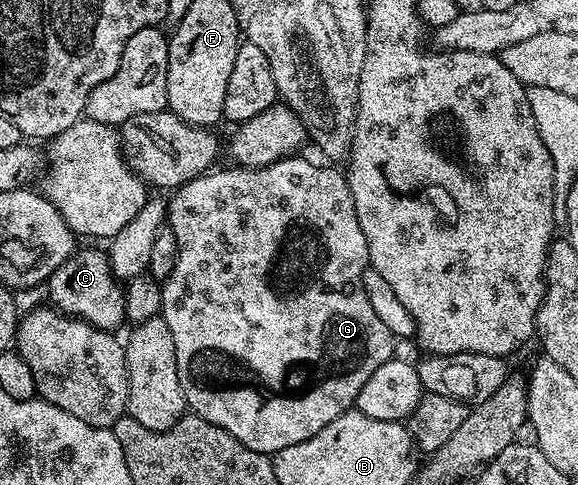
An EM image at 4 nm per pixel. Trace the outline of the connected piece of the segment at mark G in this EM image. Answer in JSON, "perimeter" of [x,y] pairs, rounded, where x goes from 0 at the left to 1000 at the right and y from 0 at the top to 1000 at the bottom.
{"perimeter":[[[503,318],[453,346],[379,344],[315,381],[291,412],[291,474],[304,491],[308,522],[298,565],[279,579],[277,649],[284,664],[291,664],[291,682],[298,687],[298,707],[304,713],[304,763],[327,847],[394,887],[394,895],[429,920],[429,928],[462,936],[491,928],[491,920],[512,920],[512,911],[533,911],[533,903],[554,895],[567,870],[581,870],[588,854],[607,847],[619,831],[630,788],[637,788],[644,769],[683,732],[685,695],[664,664],[657,664],[637,623],[637,606],[630,602],[630,565],[640,551],[637,499],[630,474],[623,474],[623,449],[616,449],[616,425],[597,361],[578,348],[583,344],[542,338],[536,330],[521,330],[519,322]]]}

